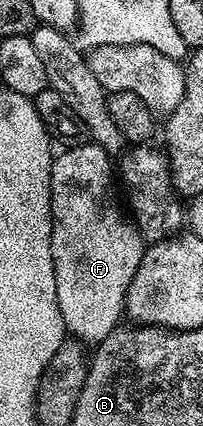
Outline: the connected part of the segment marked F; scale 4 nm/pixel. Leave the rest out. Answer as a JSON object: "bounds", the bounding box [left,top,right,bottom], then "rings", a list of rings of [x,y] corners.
{"bounds":[50,143,147,347],"rings":[[[73,143],[65,147],[58,157],[56,154],[51,162],[50,168],[54,171],[53,209],[56,214],[56,233],[53,236],[53,252],[57,263],[55,291],[59,315],[63,315],[66,334],[86,346],[96,347],[103,339],[107,339],[107,335],[111,335],[111,331],[122,320],[127,287],[139,267],[139,259],[145,254],[147,242],[141,230],[134,225],[132,216],[123,208],[115,184],[114,158],[102,145]]]}

